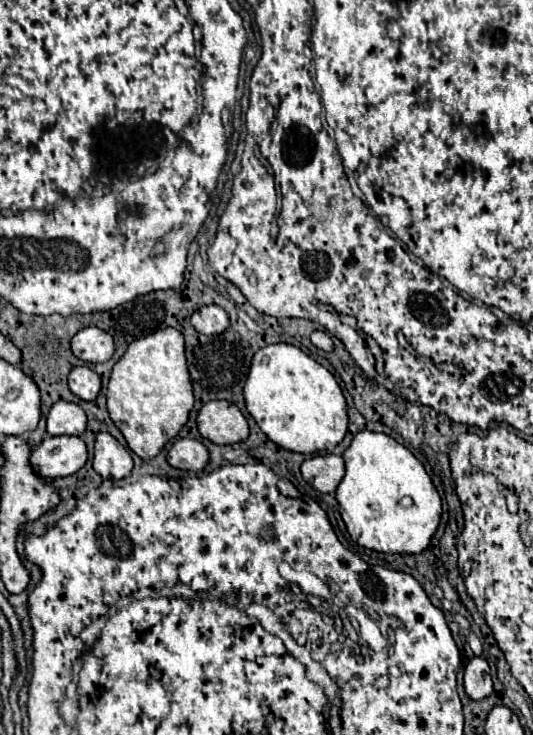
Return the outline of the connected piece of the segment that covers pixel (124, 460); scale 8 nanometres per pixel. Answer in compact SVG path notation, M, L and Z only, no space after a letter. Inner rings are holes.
M100 432L96 436L92 466L102 478L120 480L132 472L132 456L114 436Z

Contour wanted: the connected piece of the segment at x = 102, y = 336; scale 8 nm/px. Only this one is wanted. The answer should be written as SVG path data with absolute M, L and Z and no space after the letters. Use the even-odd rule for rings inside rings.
M88 326L72 338L72 352L84 362L106 362L114 354L114 338L96 326Z

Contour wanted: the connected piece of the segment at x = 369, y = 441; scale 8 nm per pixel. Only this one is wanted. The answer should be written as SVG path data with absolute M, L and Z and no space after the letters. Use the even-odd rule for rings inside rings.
M358 432L352 444L344 452L346 476L336 488L336 500L340 504L340 516L350 532L350 538L370 550L388 552L388 554L420 554L430 546L432 536L436 534L442 520L442 500L438 490L432 484L432 478L420 464L420 460L402 444L398 444L388 434L380 432ZM410 496L414 500L412 508L402 508L400 498Z

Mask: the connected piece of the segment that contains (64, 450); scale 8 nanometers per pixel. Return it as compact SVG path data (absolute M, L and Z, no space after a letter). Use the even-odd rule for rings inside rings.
M80 436L46 438L40 446L32 450L30 456L34 470L48 480L78 472L86 464L86 460L88 448Z

